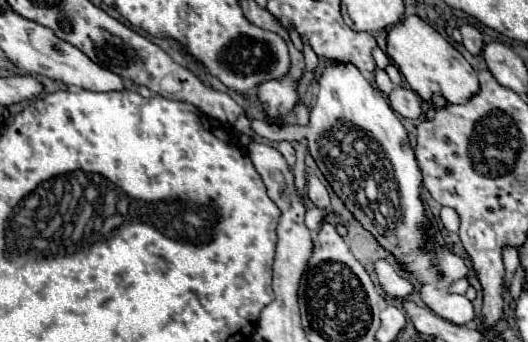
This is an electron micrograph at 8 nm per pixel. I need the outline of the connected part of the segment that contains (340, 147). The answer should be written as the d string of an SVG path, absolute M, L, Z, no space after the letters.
M327 62L319 80L317 106L311 108L309 126L271 124L253 119L251 129L253 135L271 142L307 138L309 152L333 192L359 224L393 254L403 270L417 278L421 300L451 324L465 326L475 318L471 300L463 294L449 292L455 280L467 276L467 266L455 252L437 242L439 230L431 224L421 200L423 178L409 142L409 132L391 110L381 90L373 88L353 64Z

